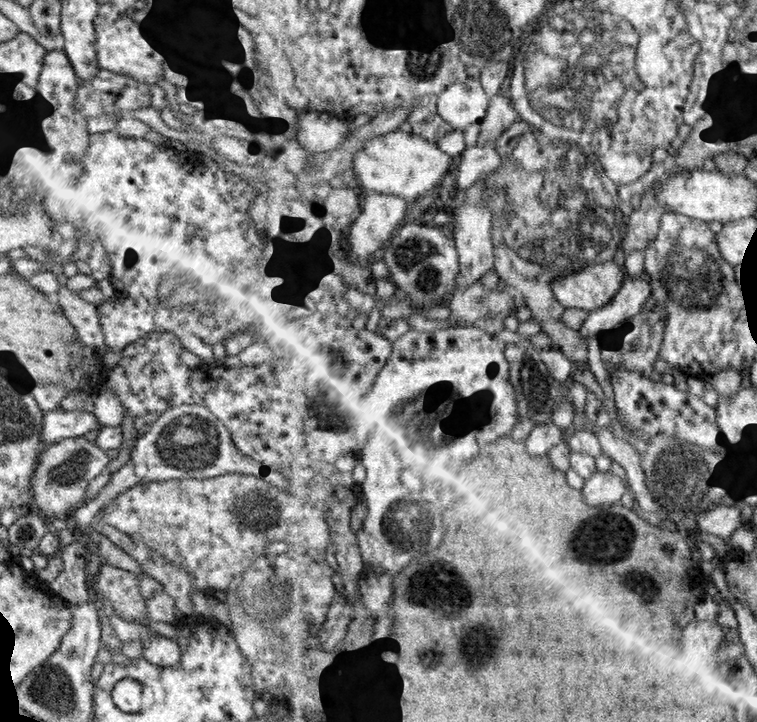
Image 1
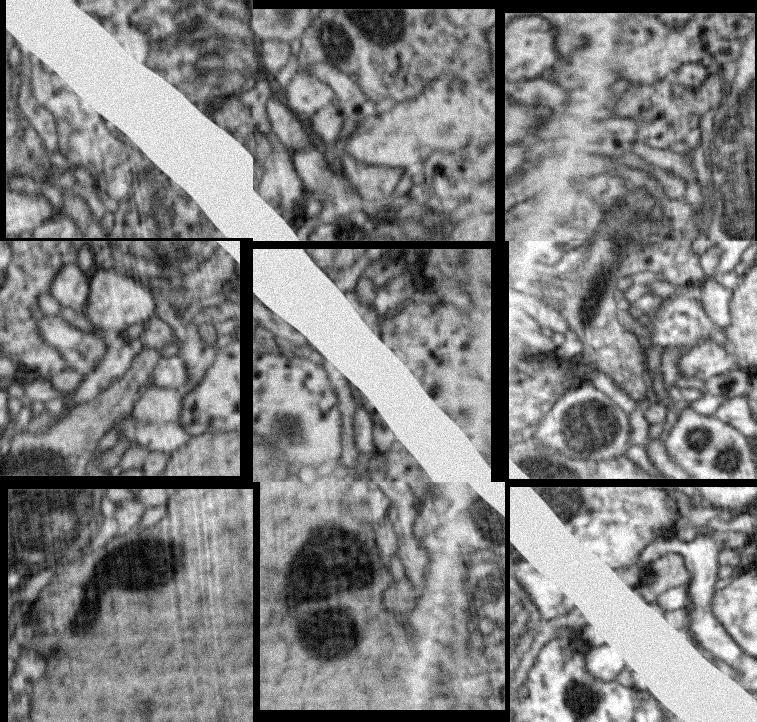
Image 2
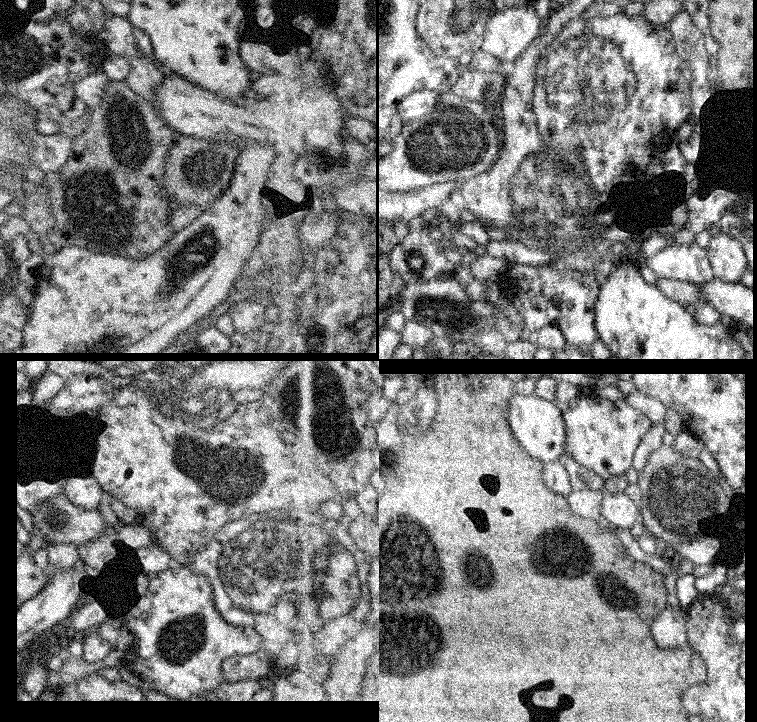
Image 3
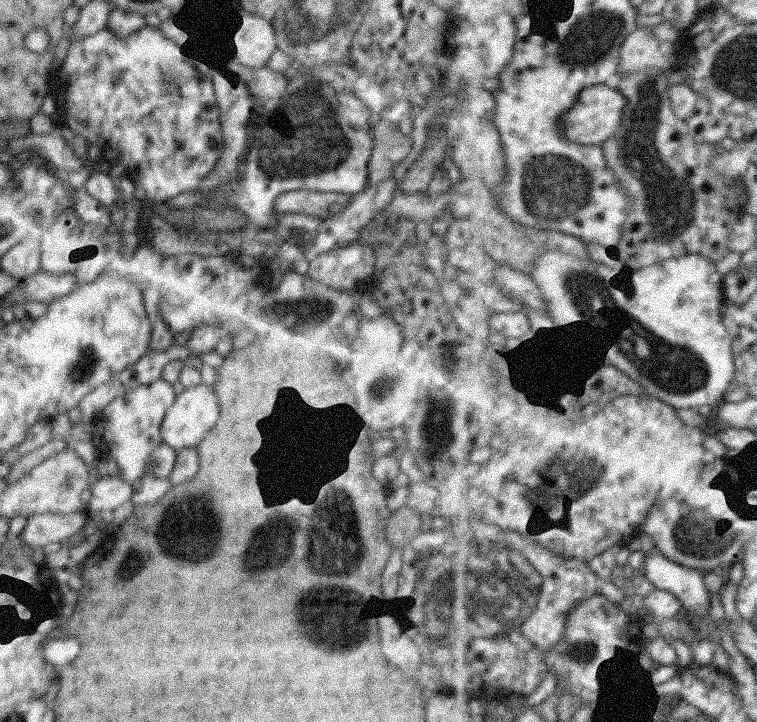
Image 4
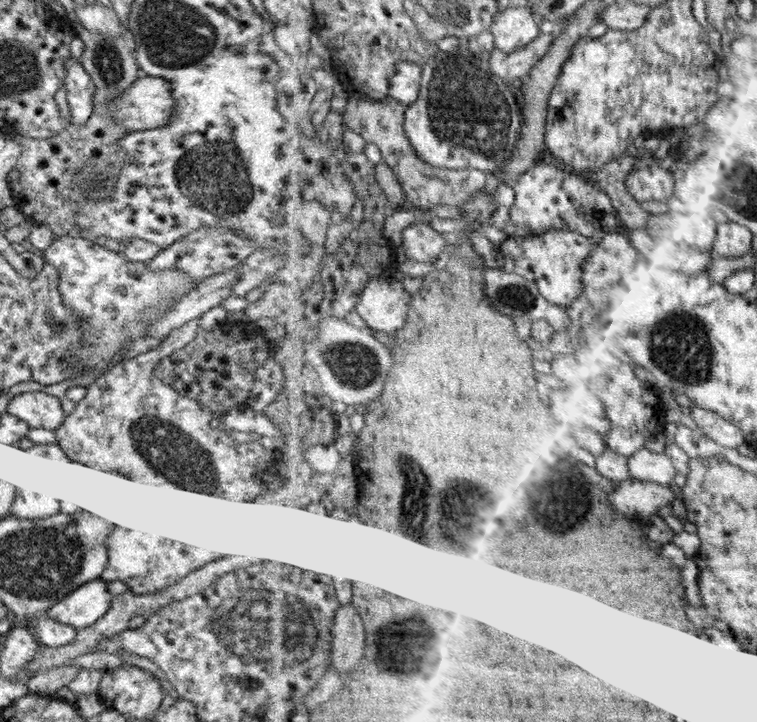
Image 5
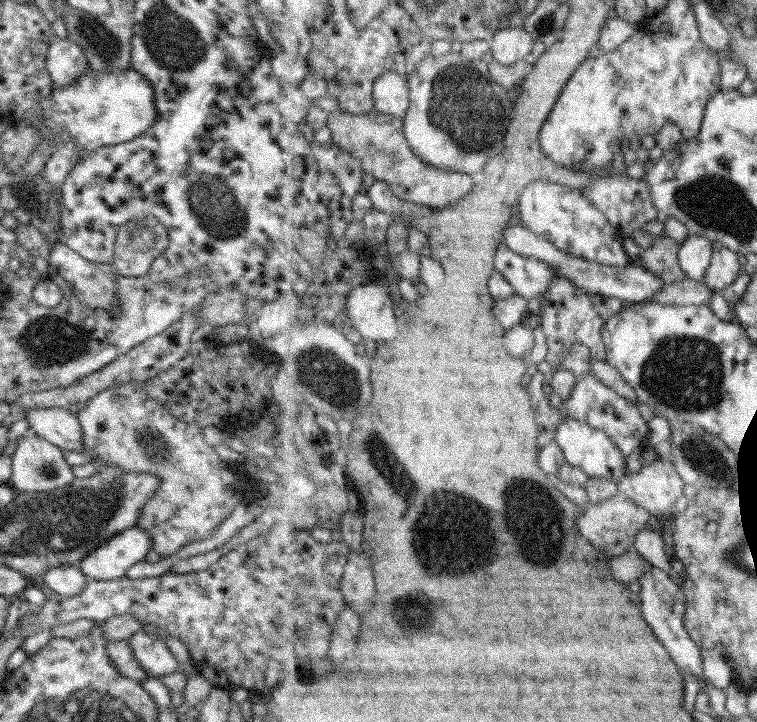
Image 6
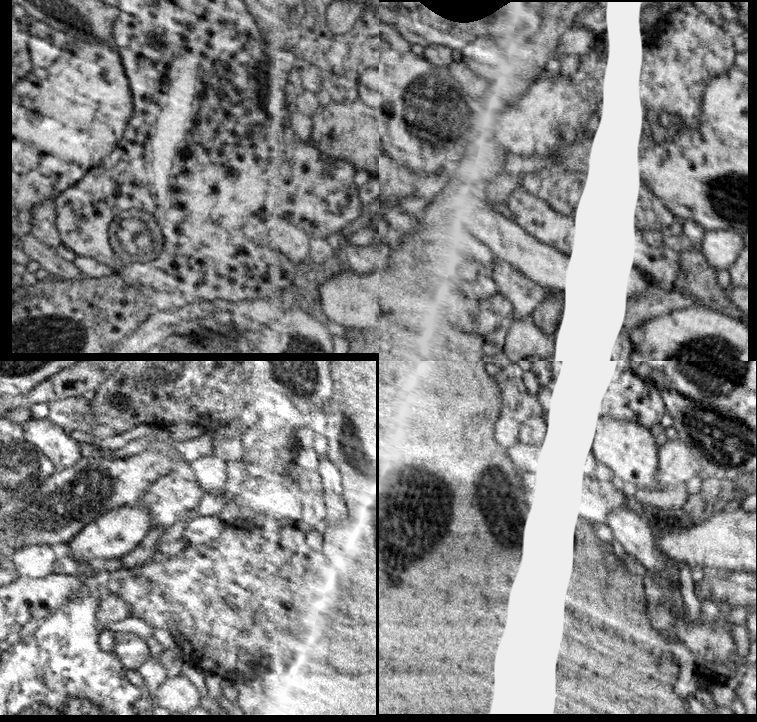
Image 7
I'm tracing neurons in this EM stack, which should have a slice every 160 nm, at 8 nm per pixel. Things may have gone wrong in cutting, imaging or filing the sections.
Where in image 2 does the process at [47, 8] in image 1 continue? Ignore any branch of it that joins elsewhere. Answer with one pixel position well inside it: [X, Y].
[716, 35]

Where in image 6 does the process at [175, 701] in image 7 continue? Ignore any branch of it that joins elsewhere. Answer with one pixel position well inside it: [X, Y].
[214, 712]

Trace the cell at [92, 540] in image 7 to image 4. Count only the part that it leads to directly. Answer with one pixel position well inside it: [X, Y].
[688, 585]

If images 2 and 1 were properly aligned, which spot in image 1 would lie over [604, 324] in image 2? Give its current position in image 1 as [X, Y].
[174, 336]

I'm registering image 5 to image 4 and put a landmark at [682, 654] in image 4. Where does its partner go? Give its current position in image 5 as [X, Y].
[51, 700]

